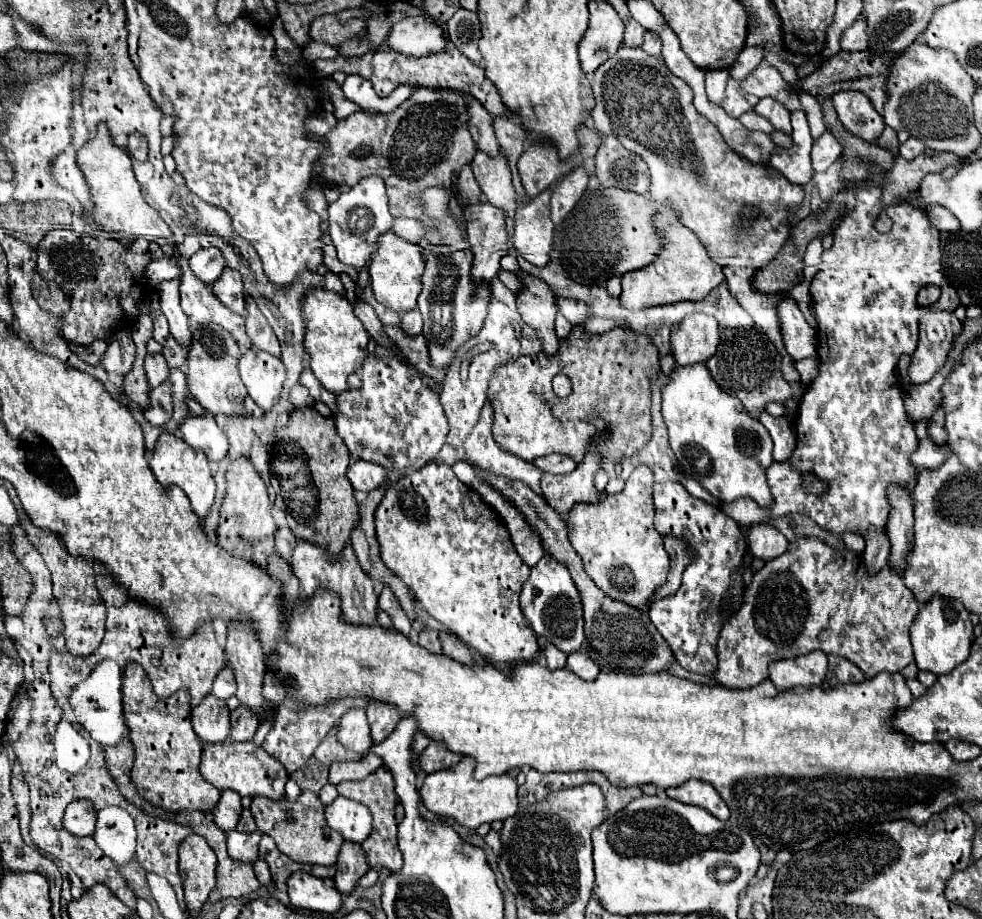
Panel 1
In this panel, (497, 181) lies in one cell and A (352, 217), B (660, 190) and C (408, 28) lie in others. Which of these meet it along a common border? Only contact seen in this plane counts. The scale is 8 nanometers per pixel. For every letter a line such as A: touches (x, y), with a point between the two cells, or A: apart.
A: apart
B: apart
C: apart

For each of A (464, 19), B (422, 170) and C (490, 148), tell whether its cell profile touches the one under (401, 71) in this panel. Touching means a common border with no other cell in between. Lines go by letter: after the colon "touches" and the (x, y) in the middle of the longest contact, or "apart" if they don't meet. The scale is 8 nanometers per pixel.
A: touches (457, 47)
B: touches (444, 88)
C: touches (482, 104)

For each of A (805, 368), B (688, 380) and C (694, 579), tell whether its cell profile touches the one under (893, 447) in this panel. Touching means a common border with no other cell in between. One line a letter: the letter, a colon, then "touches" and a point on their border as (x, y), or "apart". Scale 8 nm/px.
A: touches (817, 372)
B: touches (754, 501)
C: touches (729, 516)

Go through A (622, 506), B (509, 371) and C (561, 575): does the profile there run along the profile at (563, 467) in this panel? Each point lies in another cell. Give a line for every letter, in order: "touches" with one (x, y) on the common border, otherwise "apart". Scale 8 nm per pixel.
A: apart
B: touches (558, 453)
C: apart

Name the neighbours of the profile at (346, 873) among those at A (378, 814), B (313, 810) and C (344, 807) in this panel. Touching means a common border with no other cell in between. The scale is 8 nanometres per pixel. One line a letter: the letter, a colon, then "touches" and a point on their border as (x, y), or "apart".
A: touches (364, 856)
B: touches (338, 854)
C: touches (352, 843)

